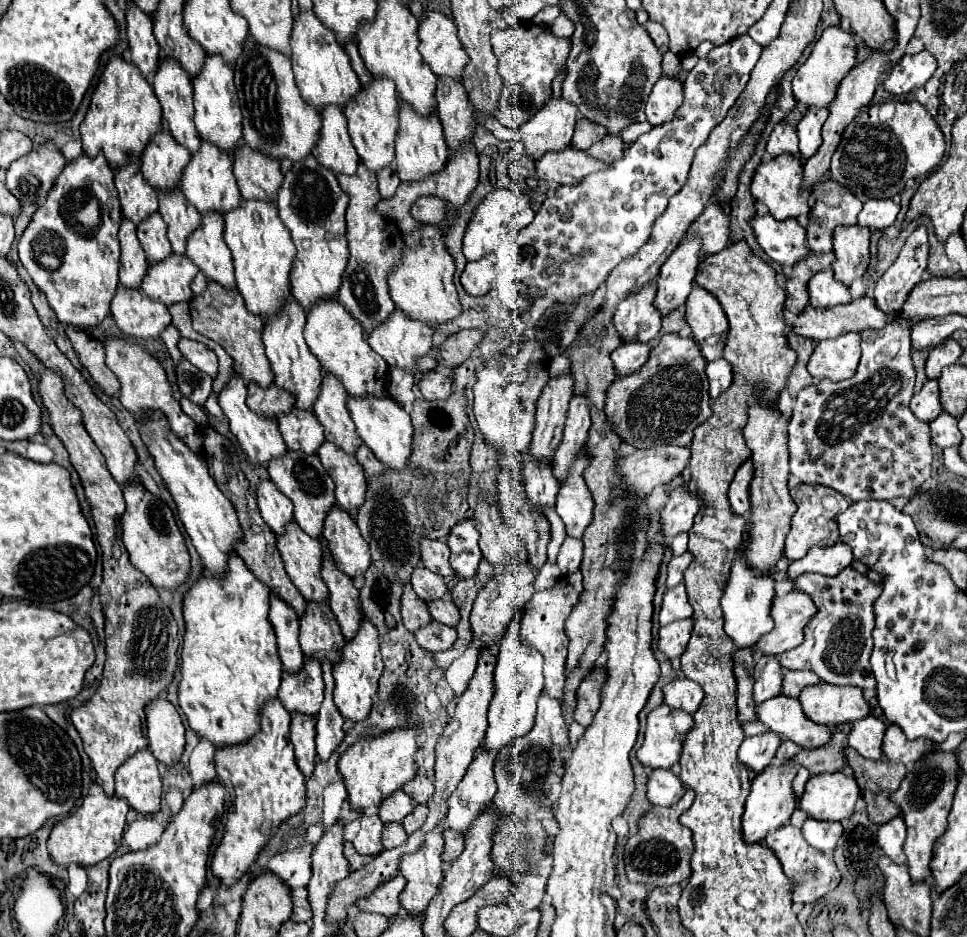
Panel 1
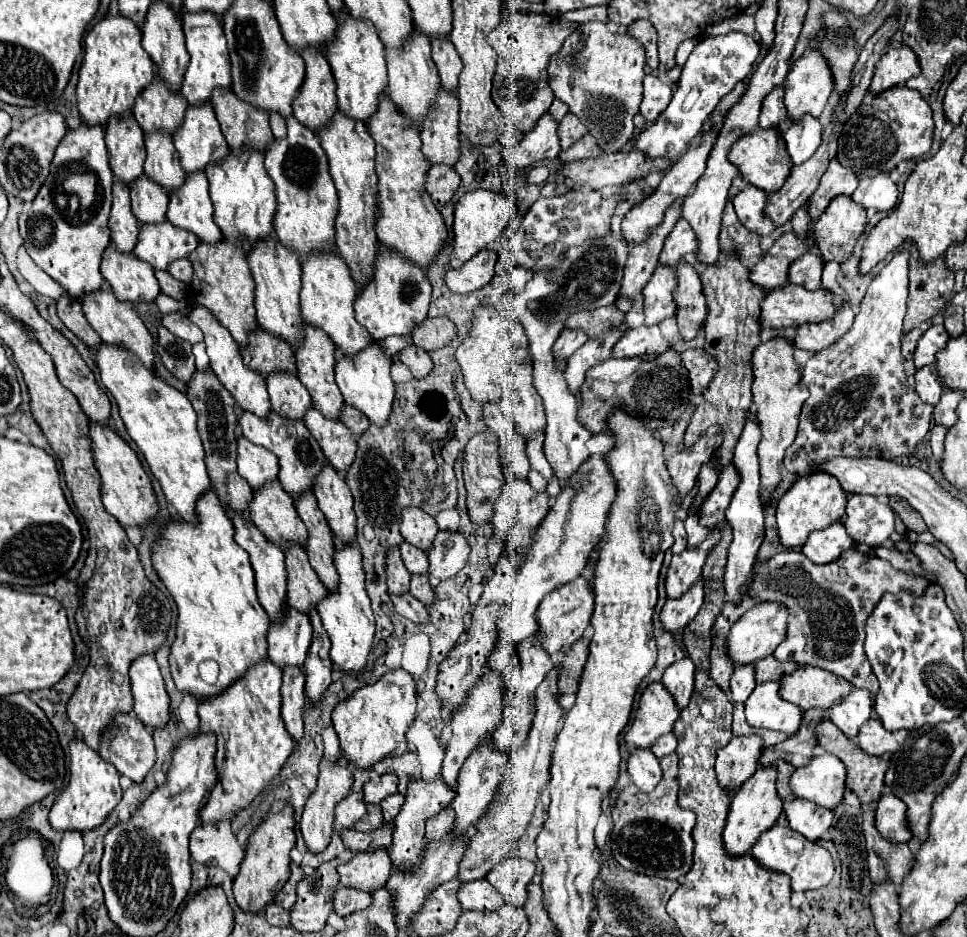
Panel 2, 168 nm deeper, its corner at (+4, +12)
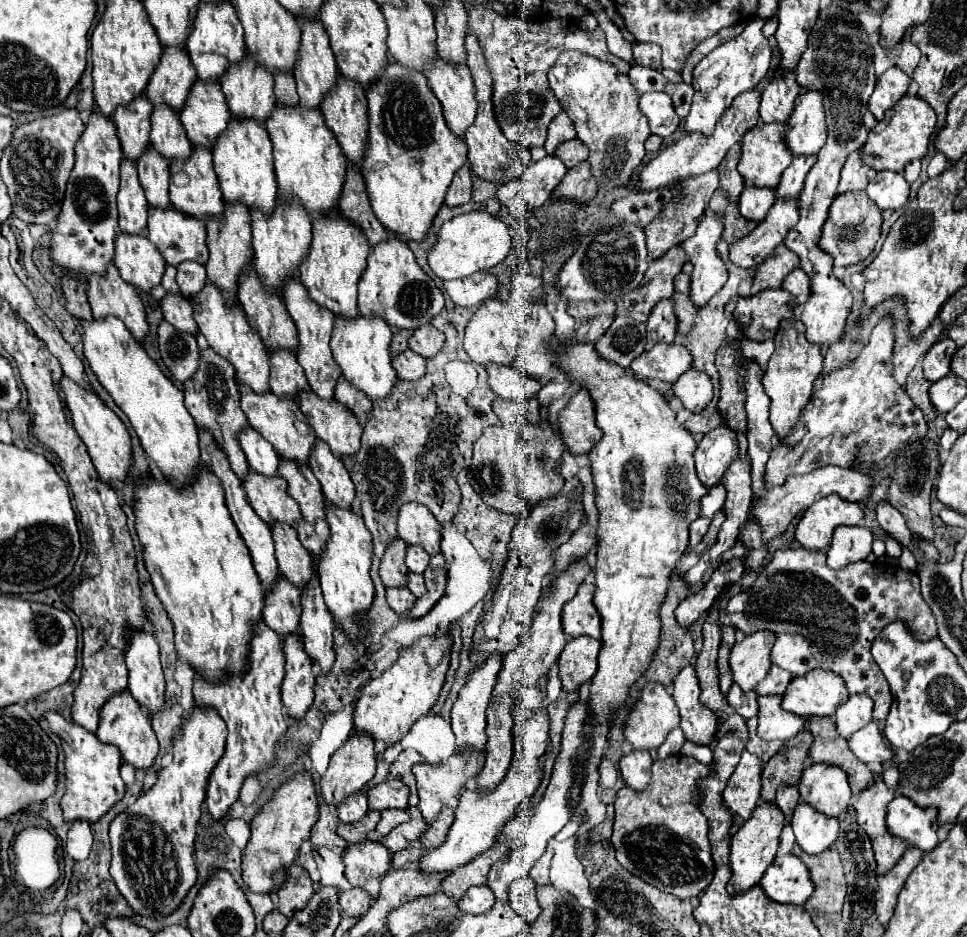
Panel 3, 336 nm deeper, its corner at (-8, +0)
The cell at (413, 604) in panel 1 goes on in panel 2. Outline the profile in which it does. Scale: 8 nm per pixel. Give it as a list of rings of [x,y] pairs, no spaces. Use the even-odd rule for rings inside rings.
[[[391,548],[391,552],[387,552],[387,588],[389,594],[405,594],[409,592],[409,572],[401,560],[399,548]]]

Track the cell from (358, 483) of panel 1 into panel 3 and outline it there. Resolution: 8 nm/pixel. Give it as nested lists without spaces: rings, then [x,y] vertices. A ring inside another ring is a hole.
[[[309,392],[307,396],[303,396],[299,406],[313,426],[315,436],[323,440],[335,456],[353,456],[359,452],[363,428],[355,420],[355,416],[351,416],[351,412],[347,412],[337,400],[331,400],[331,404],[327,404],[325,400],[319,400],[319,396]]]

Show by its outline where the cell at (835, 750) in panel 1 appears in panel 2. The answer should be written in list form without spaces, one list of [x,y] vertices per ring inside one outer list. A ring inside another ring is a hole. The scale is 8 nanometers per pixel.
[[[805,710],[803,712],[803,724],[799,728],[799,732],[795,732],[793,736],[789,736],[785,742],[775,744],[771,748],[765,748],[761,754],[761,766],[773,766],[777,760],[785,760],[789,762],[793,768],[799,768],[803,764],[807,764],[813,754],[811,748],[817,746],[815,740],[815,724],[821,720],[821,710]]]

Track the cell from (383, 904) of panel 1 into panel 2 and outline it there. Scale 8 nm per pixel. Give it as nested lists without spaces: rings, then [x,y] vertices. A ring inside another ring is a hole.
[[[385,848],[367,850],[367,852],[353,852],[353,858],[339,866],[341,884],[349,888],[359,888],[365,892],[373,892],[385,886],[387,878],[391,876],[393,864]]]

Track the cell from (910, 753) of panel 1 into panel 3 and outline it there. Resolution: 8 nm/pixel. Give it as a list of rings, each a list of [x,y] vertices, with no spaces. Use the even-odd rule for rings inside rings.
[[[871,722],[867,728],[861,728],[859,732],[855,732],[855,736],[851,736],[849,746],[853,750],[853,754],[863,760],[865,764],[885,764],[891,762],[895,752],[893,748],[885,742],[885,738],[881,736],[879,728],[875,722]]]

